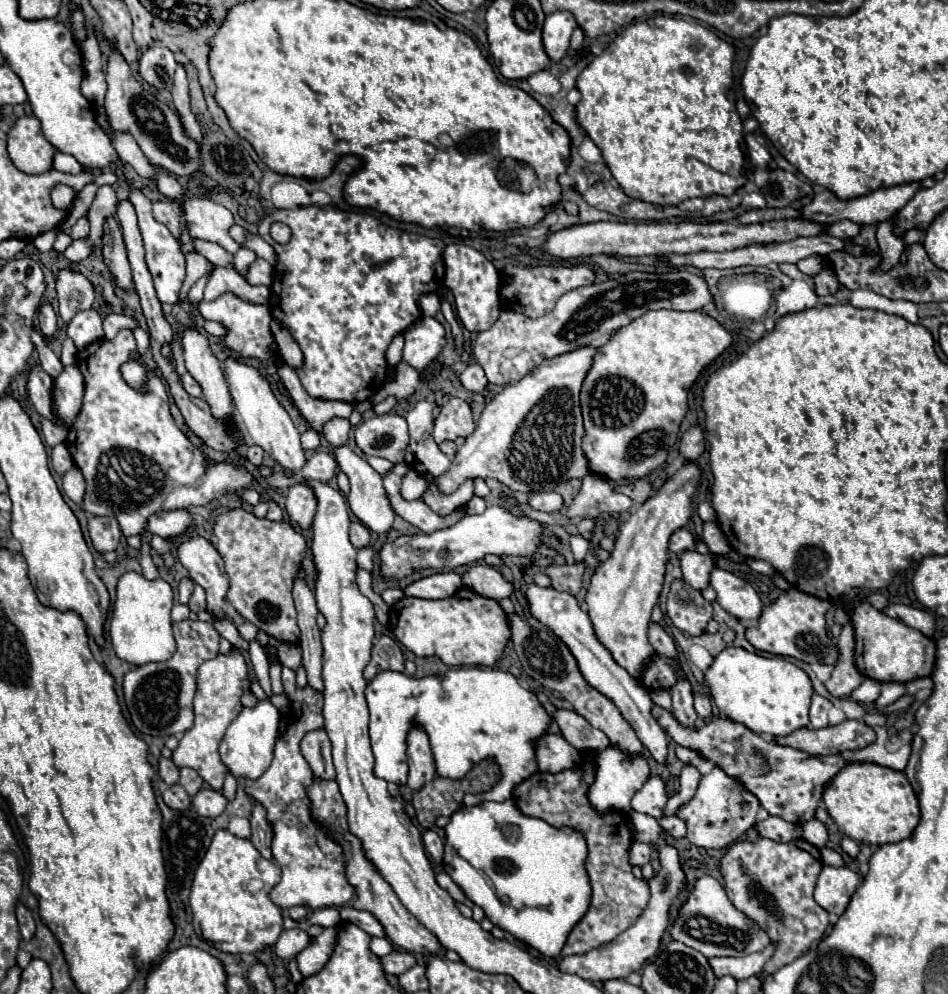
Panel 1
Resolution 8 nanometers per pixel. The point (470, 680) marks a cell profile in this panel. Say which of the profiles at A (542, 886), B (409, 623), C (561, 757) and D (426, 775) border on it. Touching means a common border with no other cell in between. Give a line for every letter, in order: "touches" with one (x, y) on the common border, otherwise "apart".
A: touches (486, 800)
B: touches (471, 665)
C: touches (534, 750)
D: touches (429, 746)

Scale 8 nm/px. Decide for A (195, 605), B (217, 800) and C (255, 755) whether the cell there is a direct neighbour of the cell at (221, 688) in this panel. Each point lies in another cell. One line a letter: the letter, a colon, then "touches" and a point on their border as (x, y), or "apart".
A: apart
B: touches (212, 788)
C: touches (221, 741)

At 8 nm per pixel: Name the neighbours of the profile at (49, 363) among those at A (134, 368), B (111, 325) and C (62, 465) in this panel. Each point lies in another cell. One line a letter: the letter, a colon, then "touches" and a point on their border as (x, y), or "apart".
A: apart
B: apart
C: apart

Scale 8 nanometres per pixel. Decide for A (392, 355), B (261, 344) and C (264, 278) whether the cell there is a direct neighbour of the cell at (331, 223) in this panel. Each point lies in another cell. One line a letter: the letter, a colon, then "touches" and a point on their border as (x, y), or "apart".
A: touches (388, 346)
B: touches (270, 310)
C: touches (272, 276)

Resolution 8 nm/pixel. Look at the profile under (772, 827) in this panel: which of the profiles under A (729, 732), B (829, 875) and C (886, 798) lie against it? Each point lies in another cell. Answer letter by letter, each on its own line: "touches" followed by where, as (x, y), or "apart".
A: touches (786, 820)
B: apart
C: apart

